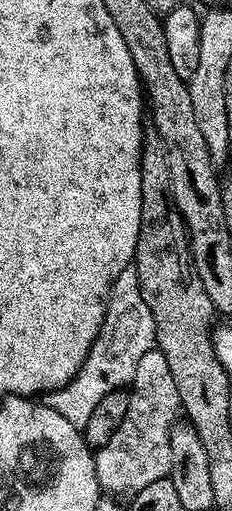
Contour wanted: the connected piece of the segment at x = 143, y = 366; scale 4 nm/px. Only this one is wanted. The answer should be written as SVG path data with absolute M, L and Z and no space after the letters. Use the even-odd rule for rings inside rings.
M158 347L141 355L129 392L129 412L121 419L121 427L113 431L109 443L94 450L99 487L107 495L134 495L171 472L171 430L180 420L181 406L173 371Z

